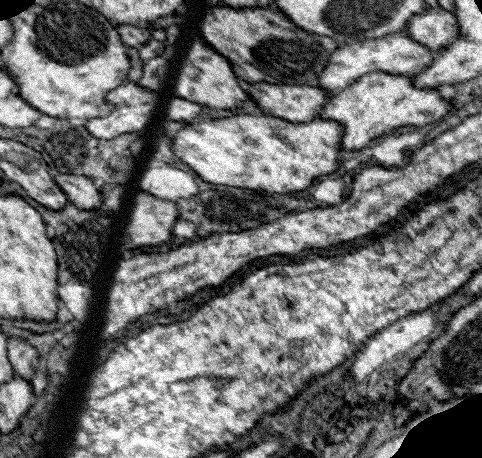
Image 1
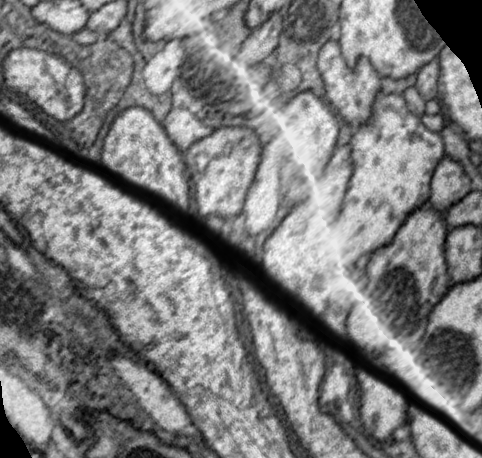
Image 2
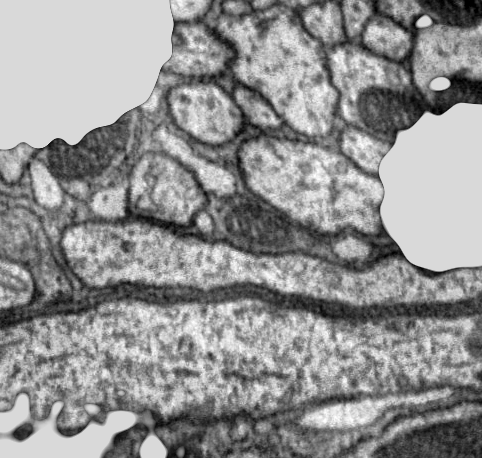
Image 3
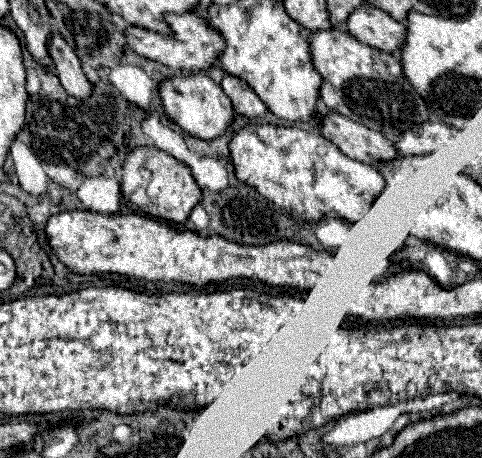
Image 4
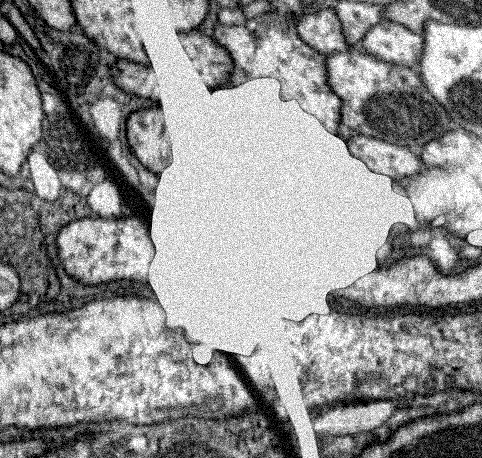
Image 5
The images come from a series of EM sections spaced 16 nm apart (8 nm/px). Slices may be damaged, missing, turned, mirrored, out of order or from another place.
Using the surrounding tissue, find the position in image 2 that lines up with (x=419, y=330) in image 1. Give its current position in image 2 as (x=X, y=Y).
(x=165, y=415)

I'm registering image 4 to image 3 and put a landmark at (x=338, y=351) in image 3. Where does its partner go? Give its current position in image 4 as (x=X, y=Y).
(x=353, y=364)

